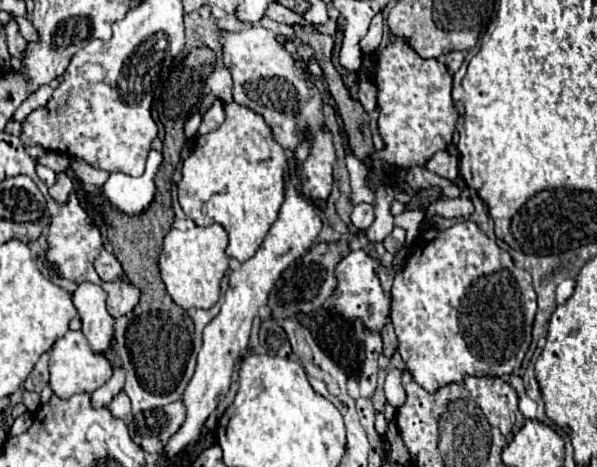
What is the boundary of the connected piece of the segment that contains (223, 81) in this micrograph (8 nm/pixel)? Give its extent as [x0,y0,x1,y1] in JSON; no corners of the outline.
[206,65,232,103]

